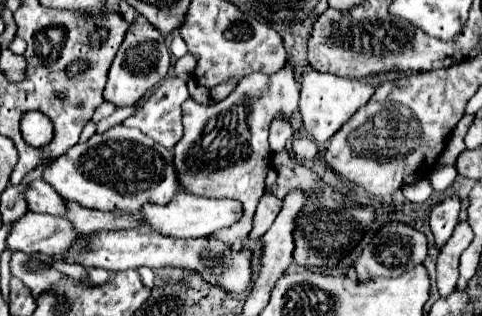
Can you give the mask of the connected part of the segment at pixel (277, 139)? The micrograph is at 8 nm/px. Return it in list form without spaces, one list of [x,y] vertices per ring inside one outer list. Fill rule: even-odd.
[[[274,117],[272,123],[270,123],[270,147],[272,151],[282,151],[286,141],[294,135],[294,129],[292,129],[292,123],[286,121],[284,117]]]

